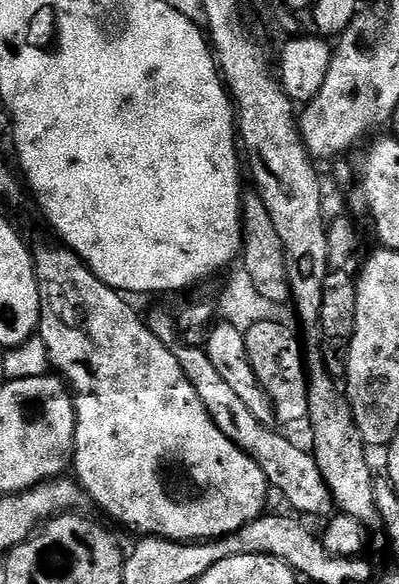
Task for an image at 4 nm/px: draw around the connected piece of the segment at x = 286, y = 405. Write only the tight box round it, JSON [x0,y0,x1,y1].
[245,321,309,424]

